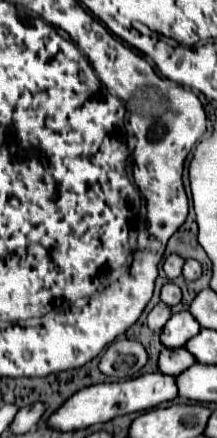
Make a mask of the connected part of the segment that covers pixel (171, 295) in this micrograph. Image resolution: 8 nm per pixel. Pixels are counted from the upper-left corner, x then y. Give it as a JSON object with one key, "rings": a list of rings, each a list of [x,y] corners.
{"rings":[[[168,282],[164,288],[162,288],[162,294],[160,294],[160,300],[166,304],[166,306],[176,306],[180,300],[182,300],[182,292],[176,284]]]}

